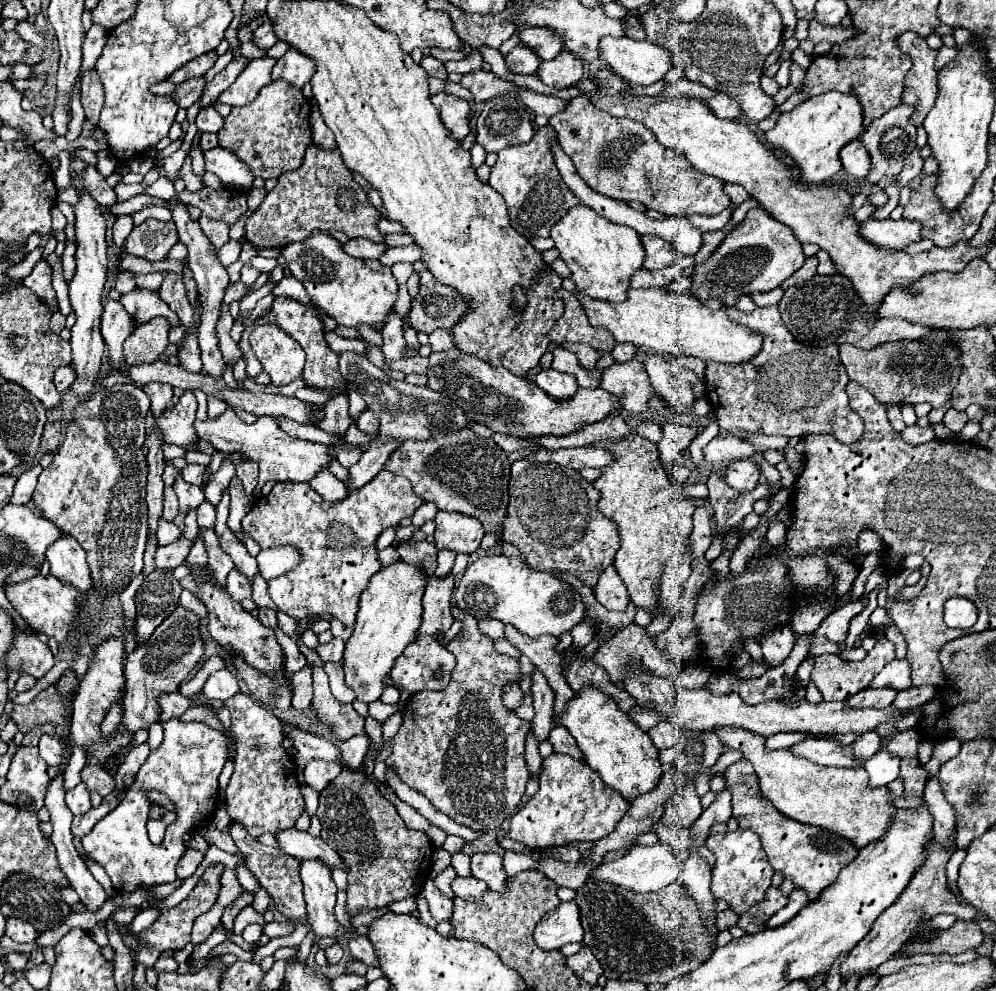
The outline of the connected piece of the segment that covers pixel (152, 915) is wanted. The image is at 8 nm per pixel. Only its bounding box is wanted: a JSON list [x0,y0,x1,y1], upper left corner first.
[130,907,159,944]

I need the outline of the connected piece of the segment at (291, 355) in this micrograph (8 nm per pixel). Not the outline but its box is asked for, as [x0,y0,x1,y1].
[252,324,306,386]

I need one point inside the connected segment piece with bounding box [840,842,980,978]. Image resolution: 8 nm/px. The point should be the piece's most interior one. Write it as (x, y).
(926, 894)

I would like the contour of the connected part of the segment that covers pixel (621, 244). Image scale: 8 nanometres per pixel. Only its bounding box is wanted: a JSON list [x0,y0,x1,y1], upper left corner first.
[552,204,644,302]

